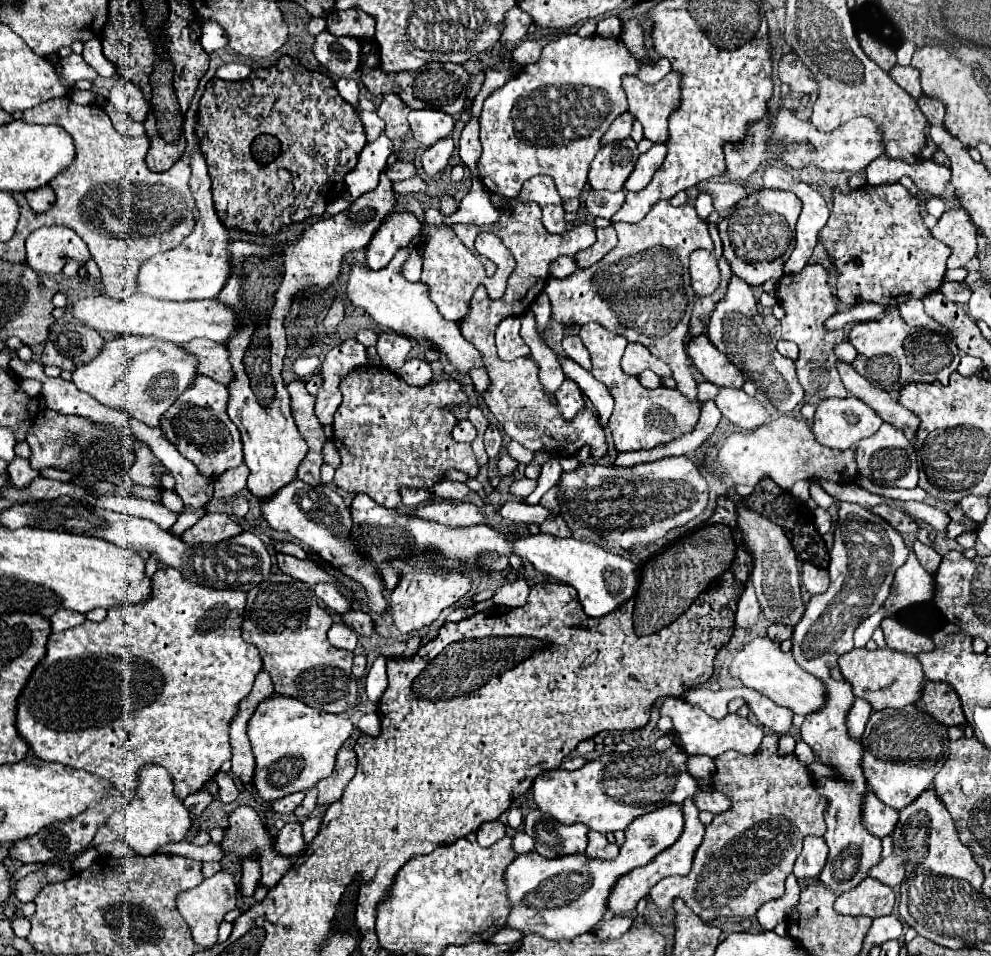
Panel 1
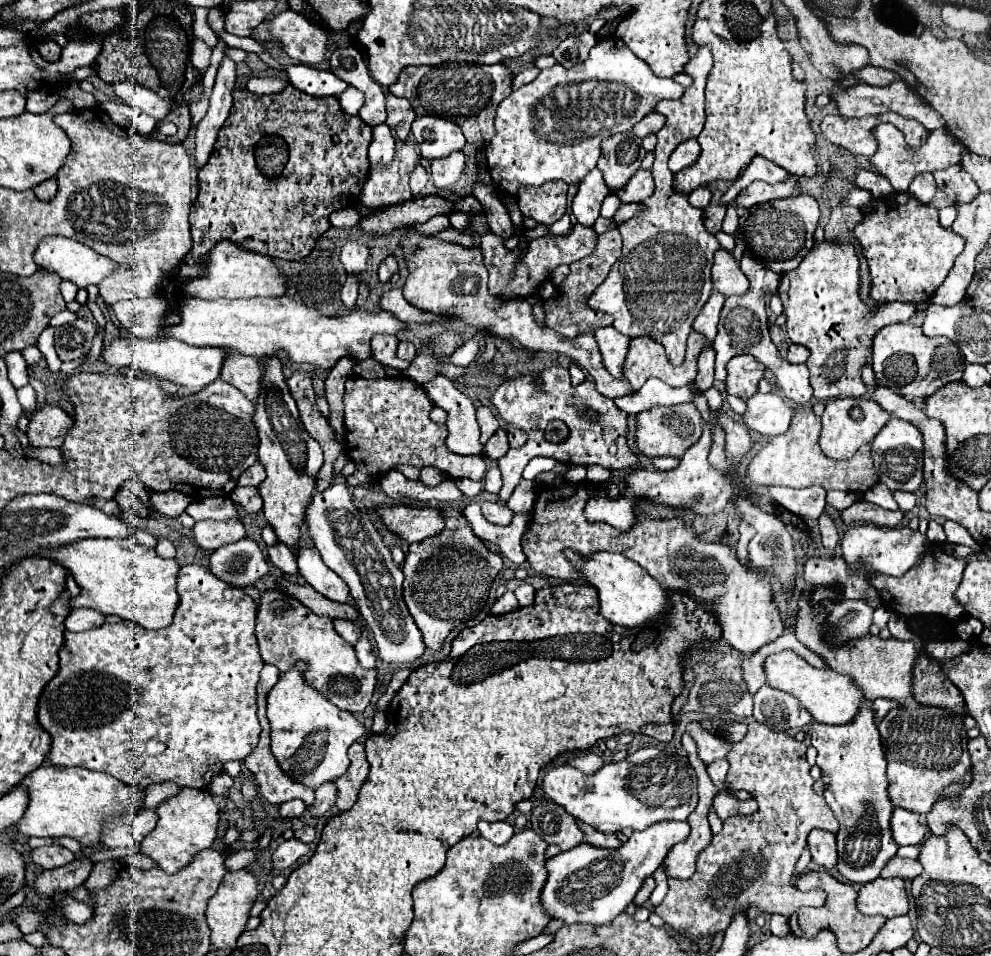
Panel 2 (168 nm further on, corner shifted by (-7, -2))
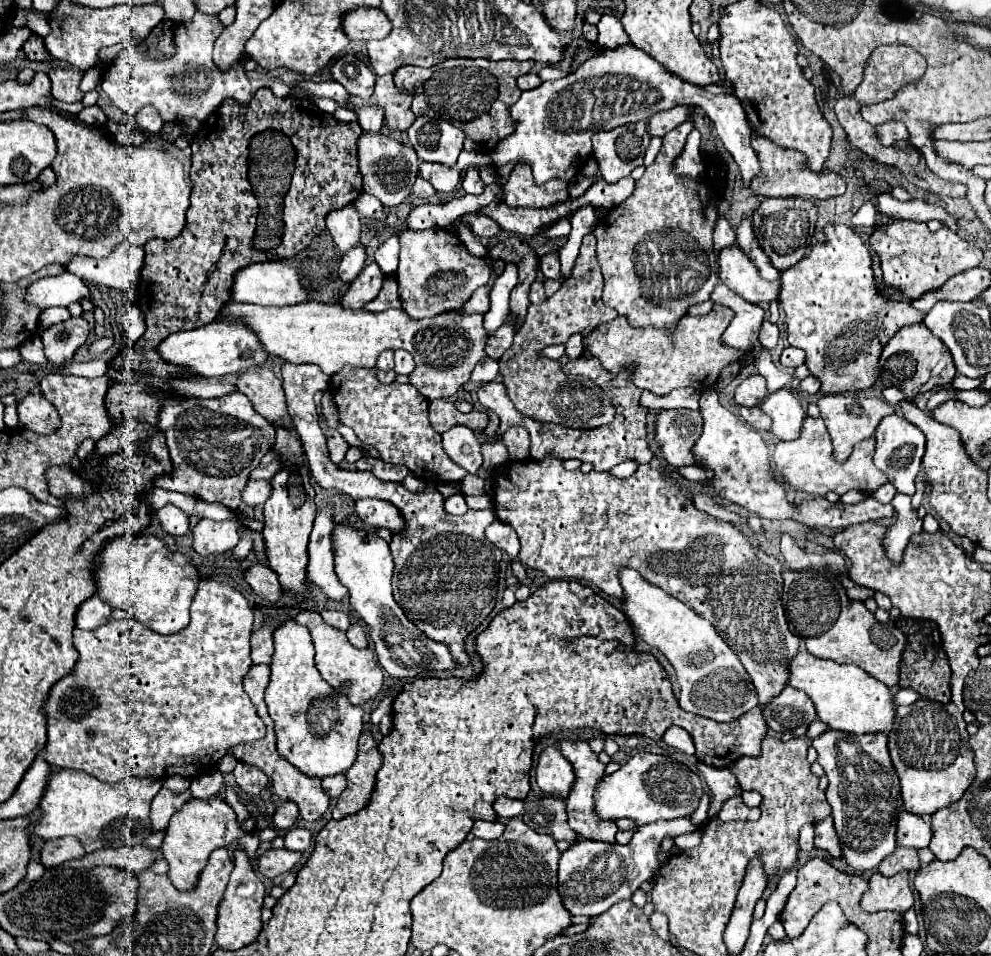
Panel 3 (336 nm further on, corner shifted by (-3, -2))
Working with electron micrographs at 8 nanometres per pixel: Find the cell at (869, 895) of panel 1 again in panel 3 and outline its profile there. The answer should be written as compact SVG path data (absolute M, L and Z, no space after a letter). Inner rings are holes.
M874 872L868 878L868 892L864 892L860 906L864 912L880 912L880 910L892 910L898 914L904 914L908 908L912 908L914 896L908 886L908 872L898 872L892 878L886 878L878 872Z

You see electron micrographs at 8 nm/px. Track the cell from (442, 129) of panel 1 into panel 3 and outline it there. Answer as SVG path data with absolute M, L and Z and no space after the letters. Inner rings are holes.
M418 116L408 128L408 138L420 160L454 166L462 152L464 132L442 118Z

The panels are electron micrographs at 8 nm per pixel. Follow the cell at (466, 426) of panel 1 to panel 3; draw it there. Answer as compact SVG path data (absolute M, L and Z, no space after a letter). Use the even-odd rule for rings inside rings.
M454 426L442 434L444 452L470 474L476 474L482 466L480 442L468 426Z

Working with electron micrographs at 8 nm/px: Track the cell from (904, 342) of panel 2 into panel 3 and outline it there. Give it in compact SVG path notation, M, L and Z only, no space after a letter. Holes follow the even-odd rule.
M924 324L902 326L884 346L880 354L880 380L884 386L896 386L906 394L908 400L914 400L918 394L946 386L954 380L956 366L950 350L940 338L936 338Z

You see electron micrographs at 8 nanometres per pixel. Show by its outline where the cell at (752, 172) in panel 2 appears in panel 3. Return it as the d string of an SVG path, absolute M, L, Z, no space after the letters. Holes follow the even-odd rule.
M616 46L604 50L594 58L588 58L576 72L556 80L542 82L538 88L522 92L520 100L510 106L510 118L514 132L500 142L492 152L492 166L498 170L510 162L528 164L536 184L560 178L572 182L582 170L584 162L592 154L590 138L600 130L614 130L630 122L648 120L652 114L680 106L700 106L716 124L716 132L740 166L742 182L748 184L752 176L760 174L760 160L750 144L752 130L744 118L744 108L734 96L710 94L700 86L680 80L666 72L652 56L644 54L636 46Z

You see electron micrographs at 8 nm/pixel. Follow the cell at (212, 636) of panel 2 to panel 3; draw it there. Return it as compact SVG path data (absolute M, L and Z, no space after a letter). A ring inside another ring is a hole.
M200 578L200 582L196 584L196 594L194 594L194 600L190 606L190 624L176 634L170 634L170 636L156 634L154 630L146 628L132 616L128 616L124 620L110 620L108 624L104 624L96 630L90 630L90 632L74 628L74 648L80 654L78 662L68 676L60 678L52 686L52 690L44 702L44 714L48 720L48 742L44 748L44 760L58 768L76 768L76 770L88 772L102 782L120 782L128 776L144 776L144 778L150 776L150 778L160 778L160 780L168 778L168 776L182 776L186 780L194 780L202 774L216 770L218 762L226 754L230 754L234 746L246 744L246 742L256 742L256 740L264 738L264 734L266 734L266 726L260 720L260 716L256 714L256 706L250 702L250 698L242 686L242 678L252 666L250 632L252 632L252 610L248 606L248 600L232 586L220 584L210 578Z

